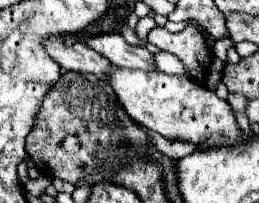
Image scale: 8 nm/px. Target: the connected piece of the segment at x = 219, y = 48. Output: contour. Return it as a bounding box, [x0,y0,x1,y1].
[214,36,234,62]

